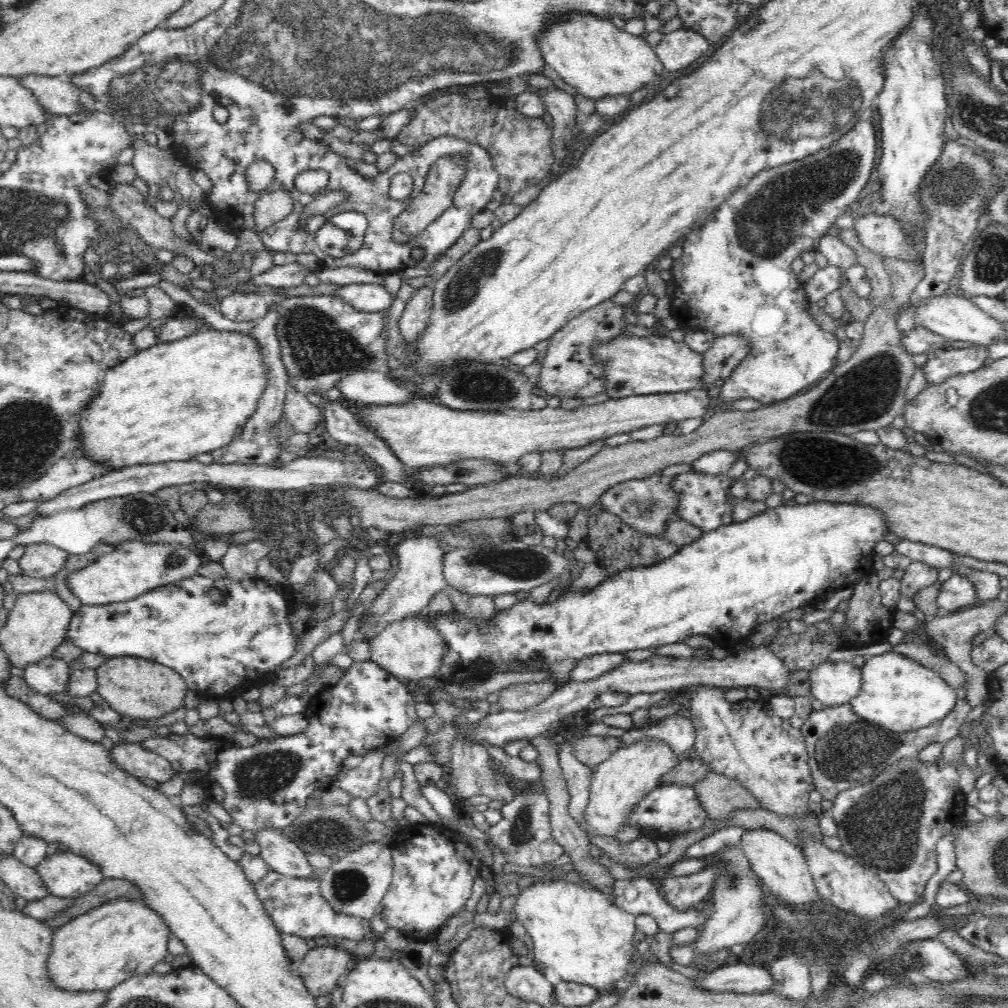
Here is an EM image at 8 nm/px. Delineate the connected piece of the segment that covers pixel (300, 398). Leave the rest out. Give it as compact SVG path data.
M290 387L283 407L283 418L294 433L312 434L322 417L321 406L314 406L304 393Z

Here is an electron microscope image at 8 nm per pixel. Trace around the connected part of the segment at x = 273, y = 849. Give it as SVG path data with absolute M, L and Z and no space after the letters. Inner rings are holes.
M266 828L255 834L260 855L272 870L291 878L320 880L309 865L306 853L282 833L282 828Z

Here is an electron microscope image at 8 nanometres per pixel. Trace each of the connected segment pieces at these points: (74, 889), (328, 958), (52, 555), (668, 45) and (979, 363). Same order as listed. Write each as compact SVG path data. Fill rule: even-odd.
M72 851L46 855L35 870L50 895L72 900L96 889L105 878L98 865Z
M317 946L310 950L298 968L310 994L318 998L336 990L352 958L344 948L337 946Z
M40 542L39 544L28 544L26 550L20 557L19 567L21 574L32 578L50 578L65 566L66 559L70 556L68 552Z
M684 28L664 34L655 47L664 69L680 70L690 64L699 64L698 60L706 59L706 52L712 45L703 34Z
M982 345L971 348L945 348L927 354L927 362L922 366L928 384L946 382L958 374L974 372L984 367L989 353Z

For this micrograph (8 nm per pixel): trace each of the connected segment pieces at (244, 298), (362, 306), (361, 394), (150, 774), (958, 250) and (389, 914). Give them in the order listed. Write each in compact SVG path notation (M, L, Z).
M232 292L218 302L218 310L224 318L234 322L260 320L269 309L269 300L256 292Z
M349 284L338 288L333 294L362 312L382 312L390 307L394 295L382 284Z
M380 371L346 374L336 386L344 398L360 406L402 405L414 401L414 390L396 383L388 373Z
M140 743L114 744L109 755L113 763L120 766L124 772L140 779L150 778L161 783L175 775L169 760L144 748Z
M954 140L946 141L939 159L930 166L927 175L920 183L920 203L924 205L922 208L927 216L923 224L922 234L922 239L925 240L926 244L922 254L924 278L918 282L918 286L914 288L914 292L910 296L911 306L916 305L917 307L923 300L944 294L950 286L950 280L956 276L958 266L961 266L967 251L970 250L971 243L977 236L978 220L982 214L986 213L989 199L997 194L998 187L1000 187L996 175L992 173L992 165L990 164L991 162L985 158L985 155L976 155L972 148L954 142Z
M408 824L397 829L390 847L393 880L376 914L388 928L400 930L409 940L425 941L466 907L483 862L468 843L462 842L458 830L440 824Z

